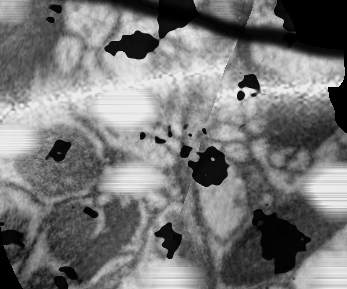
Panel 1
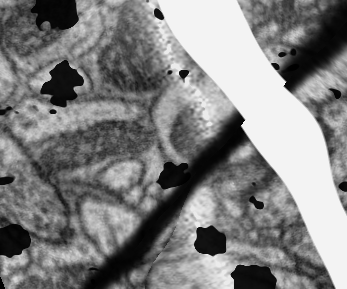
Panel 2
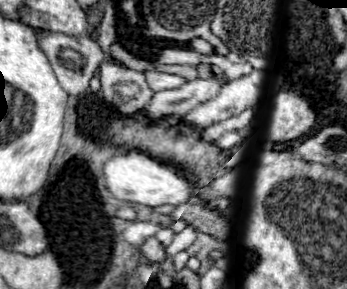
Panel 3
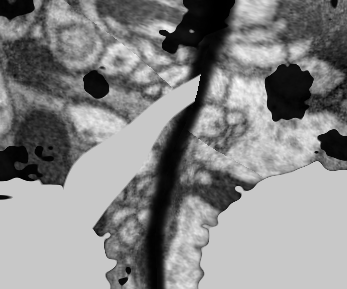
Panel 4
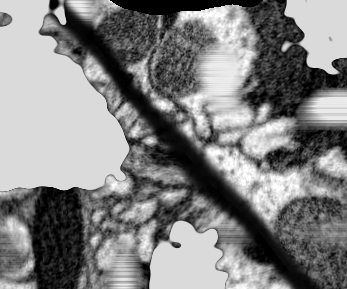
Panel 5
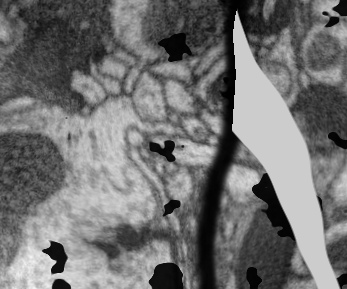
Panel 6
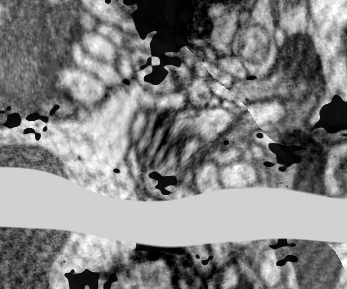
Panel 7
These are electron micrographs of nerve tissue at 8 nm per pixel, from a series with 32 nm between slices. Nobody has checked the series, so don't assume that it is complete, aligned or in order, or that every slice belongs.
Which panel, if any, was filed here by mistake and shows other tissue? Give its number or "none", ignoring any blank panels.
2

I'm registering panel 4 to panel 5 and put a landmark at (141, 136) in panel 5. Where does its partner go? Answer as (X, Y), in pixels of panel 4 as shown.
(142, 86)

